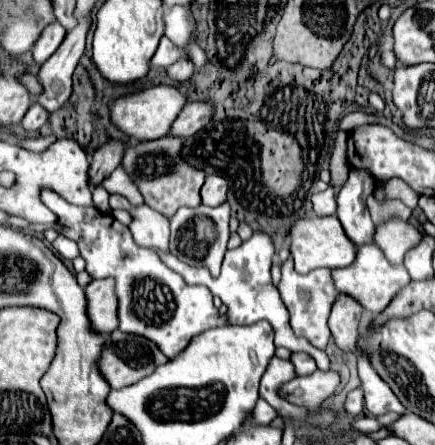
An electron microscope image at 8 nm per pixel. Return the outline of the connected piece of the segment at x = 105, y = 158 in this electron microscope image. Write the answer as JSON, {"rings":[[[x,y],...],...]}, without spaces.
{"rings":[[[109,140],[103,146],[99,146],[93,154],[91,168],[89,168],[91,184],[101,184],[121,164],[123,152],[125,152],[123,140]]]}

